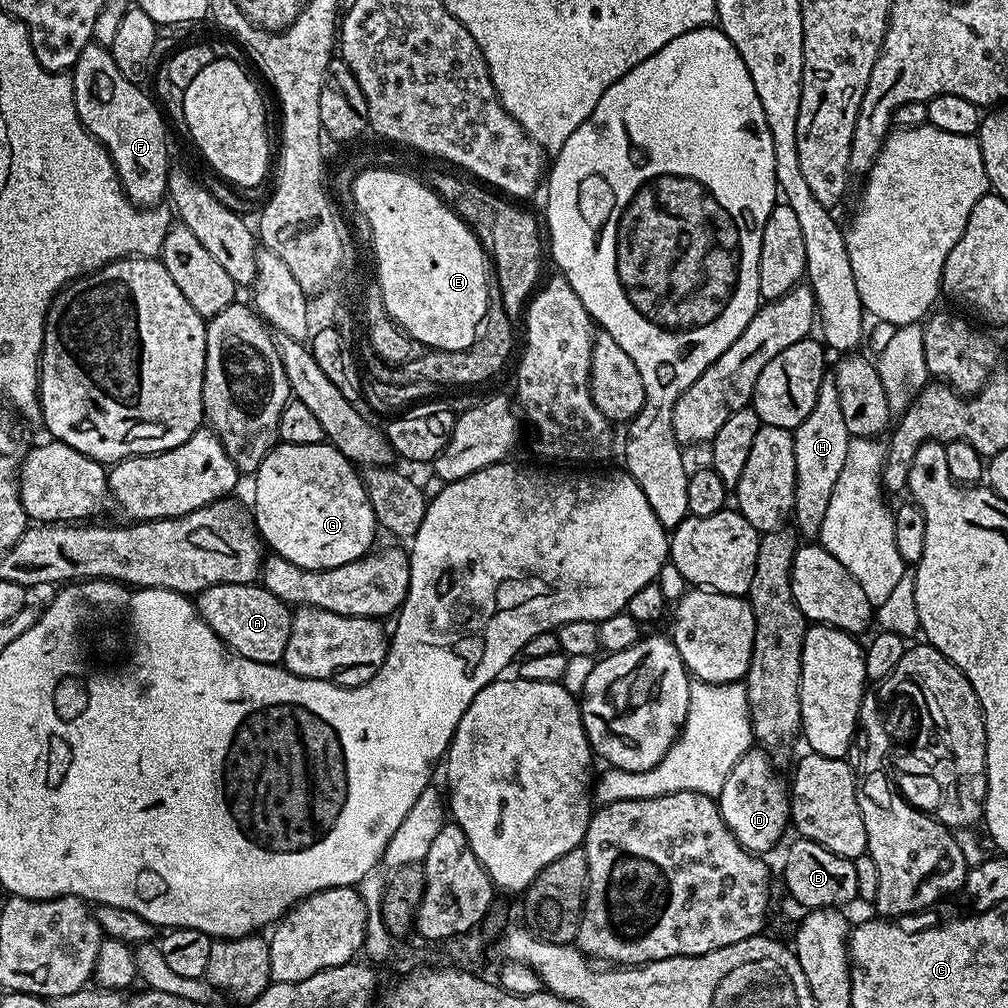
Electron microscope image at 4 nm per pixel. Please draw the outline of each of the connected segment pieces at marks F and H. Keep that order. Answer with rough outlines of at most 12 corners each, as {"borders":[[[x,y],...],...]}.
{"borders":[[[84,47],[70,75],[80,125],[137,206],[168,191],[161,105]],[[835,383],[792,432],[790,516],[820,535],[849,439]]]}

